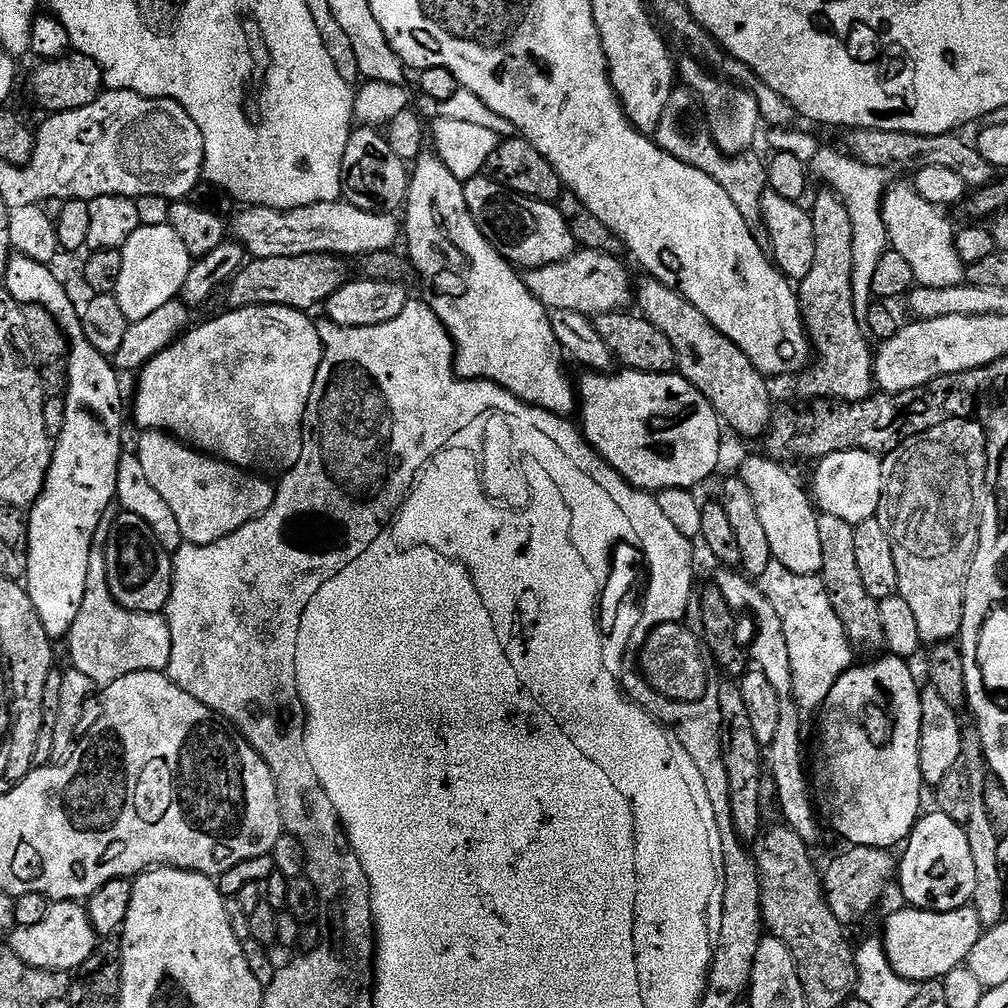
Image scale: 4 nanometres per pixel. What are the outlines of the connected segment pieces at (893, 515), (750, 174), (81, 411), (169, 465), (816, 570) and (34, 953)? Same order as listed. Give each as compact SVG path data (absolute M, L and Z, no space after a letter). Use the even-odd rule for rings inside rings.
M969 418L966 420L951 420L950 422L942 422L942 426L934 426L934 430L926 430L926 434L918 434L914 438L910 438L902 446L898 446L892 452L887 453L883 457L884 465L882 466L882 498L880 499L880 505L875 514L875 519L882 522L882 530L886 530L886 534L890 538L890 546L894 546L894 566L898 566L898 594L904 599L904 601L910 605L910 611L914 614L915 620L918 622L918 634L920 635L921 641L925 645L935 646L938 644L947 644L949 642L955 641L960 635L960 627L962 626L962 614L964 613L964 607L966 606L966 582L968 581L968 575L970 574L970 566L972 565L972 559L976 553L976 547L980 541L980 532L986 527L986 503L984 504L984 499L989 499L990 496L990 485L987 482L987 442L988 433L986 431L985 425L979 424L979 419Z
M677 87L670 94L670 102L666 102L666 111L662 113L662 122L658 122L658 130L654 134L656 145L666 154L678 158L678 162L686 162L686 166L694 166L702 170L702 174L710 174L726 194L730 194L730 202L738 206L738 214L746 218L746 226L750 226L750 234L754 234L754 242L763 252L771 253L772 243L766 230L766 222L762 218L762 198L769 191L768 164L753 154L727 156L714 142L712 131L704 119L703 111L693 93L687 88Z
M16 254L8 261L8 269L2 278L2 284L8 287L7 295L17 304L21 306L37 304L46 309L56 319L58 326L70 341L66 357L68 375L64 396L66 422L62 426L62 434L54 440L52 465L48 467L44 489L27 513L28 580L26 579L26 587L30 594L30 602L34 602L38 610L38 618L42 618L42 626L46 626L46 634L52 637L53 641L60 642L67 637L68 631L74 626L74 618L78 618L78 610L86 594L86 570L90 566L90 550L92 539L98 530L98 522L102 522L102 514L106 509L113 507L116 500L118 462L125 451L124 400L120 397L119 378L121 377L113 361L96 350L84 337L81 309L72 305L63 282L51 272L52 270L49 265L34 262L34 258Z
M144 430L139 435L140 441L134 448L134 455L138 462L142 462L146 482L150 482L150 486L162 494L174 518L178 518L178 527L182 529L187 543L218 542L218 538L226 538L226 534L242 530L242 526L254 522L254 518L270 510L276 489L273 481L263 480L268 479L263 475L235 468L214 456L206 456L166 432Z
M767 455L752 456L738 472L739 479L746 482L754 502L758 506L758 518L766 529L772 558L782 562L786 570L803 576L820 576L822 570L822 541L818 534L818 508L813 497L787 472L783 463Z
M62 900L49 903L46 918L35 926L16 928L10 936L10 946L22 962L51 972L75 973L96 953L98 937L83 903Z

